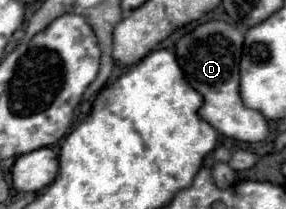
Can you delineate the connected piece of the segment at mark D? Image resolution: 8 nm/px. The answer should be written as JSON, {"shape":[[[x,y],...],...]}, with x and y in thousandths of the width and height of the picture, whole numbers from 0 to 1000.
{"shape":[[[741,96],[706,105],[671,153],[643,163],[608,211],[608,249],[650,364],[650,392],[713,469],[692,555],[797,660],[846,679],[909,679],[944,641],[937,574],[902,526],[860,517],[832,440],[832,306],[846,258],[846,201],[853,153],[832,124],[783,96]]]}

